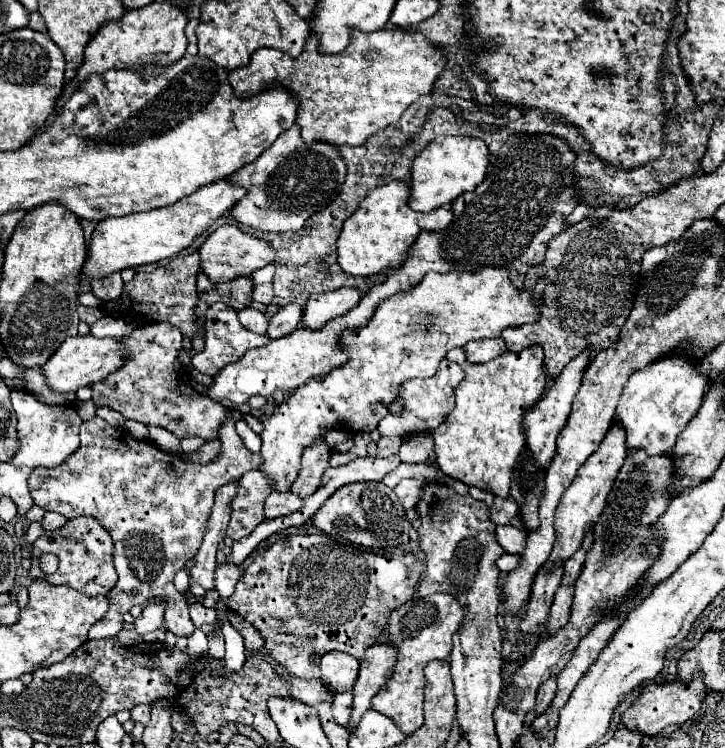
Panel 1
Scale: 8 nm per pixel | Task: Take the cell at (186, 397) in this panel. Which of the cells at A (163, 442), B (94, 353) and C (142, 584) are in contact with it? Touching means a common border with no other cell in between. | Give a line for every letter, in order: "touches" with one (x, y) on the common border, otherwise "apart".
A: touches (165, 429)
B: touches (117, 369)
C: touches (220, 424)

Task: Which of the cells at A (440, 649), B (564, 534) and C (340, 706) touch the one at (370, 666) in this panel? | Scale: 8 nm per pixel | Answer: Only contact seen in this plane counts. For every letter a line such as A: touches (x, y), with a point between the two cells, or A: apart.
A: touches (392, 669)
B: apart
C: touches (351, 707)

